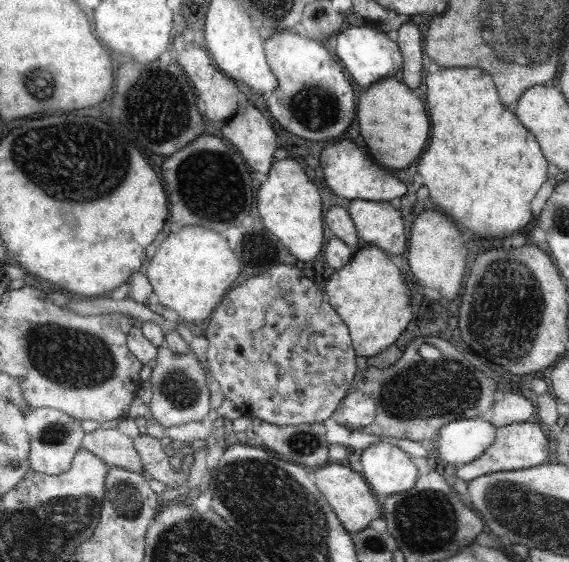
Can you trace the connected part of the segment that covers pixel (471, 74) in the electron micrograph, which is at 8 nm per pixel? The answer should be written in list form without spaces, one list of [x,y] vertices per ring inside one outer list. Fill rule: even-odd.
[[[480,67],[429,73],[425,83],[429,115],[433,115],[433,139],[429,151],[421,157],[419,173],[423,175],[423,185],[431,191],[433,203],[437,203],[451,219],[457,219],[459,225],[477,235],[509,237],[533,219],[531,201],[547,179],[548,158],[539,141],[535,141],[537,137],[519,123],[511,109],[501,105],[491,77]]]

